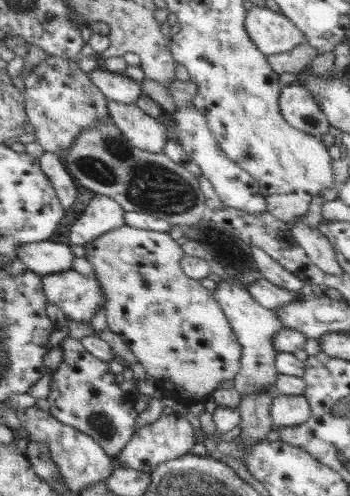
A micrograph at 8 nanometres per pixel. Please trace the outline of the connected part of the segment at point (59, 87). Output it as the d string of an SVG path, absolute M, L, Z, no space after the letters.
M57 55L46 57L26 77L26 103L30 123L35 127L37 142L53 153L70 150L87 130L96 130L107 118L112 118L111 101L102 89L81 70L79 59L65 59Z

